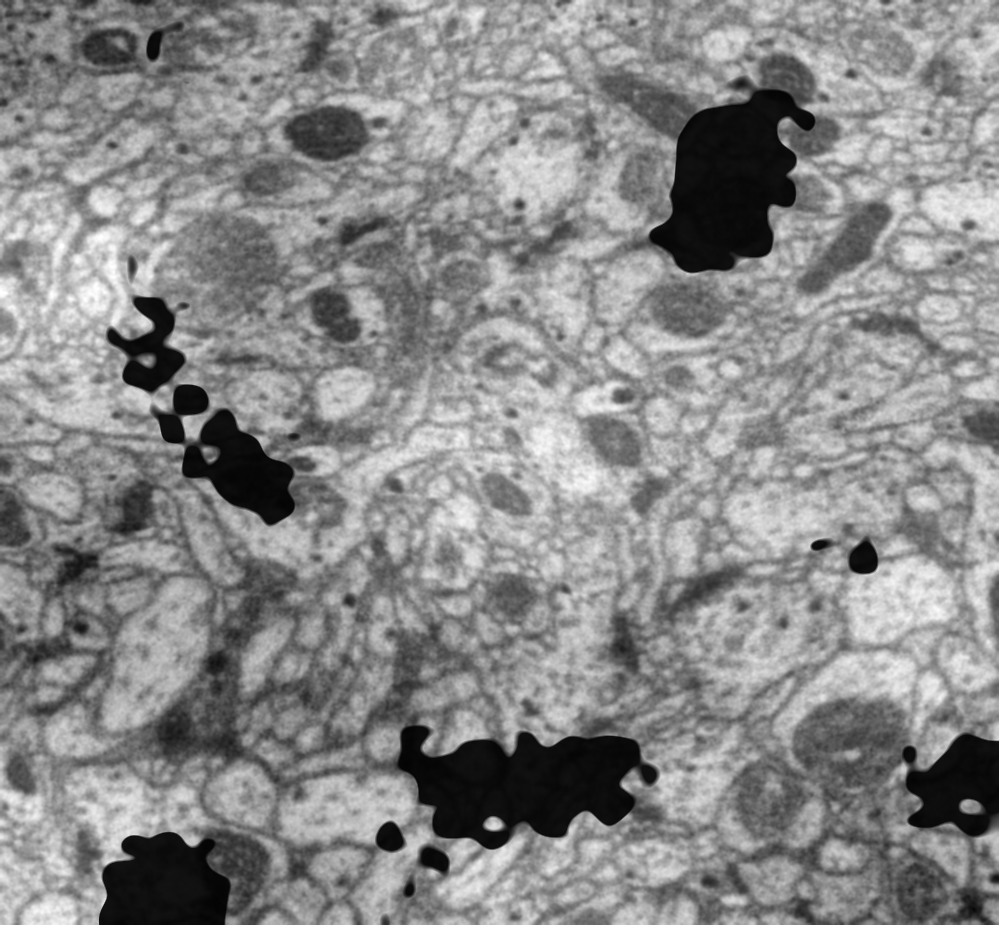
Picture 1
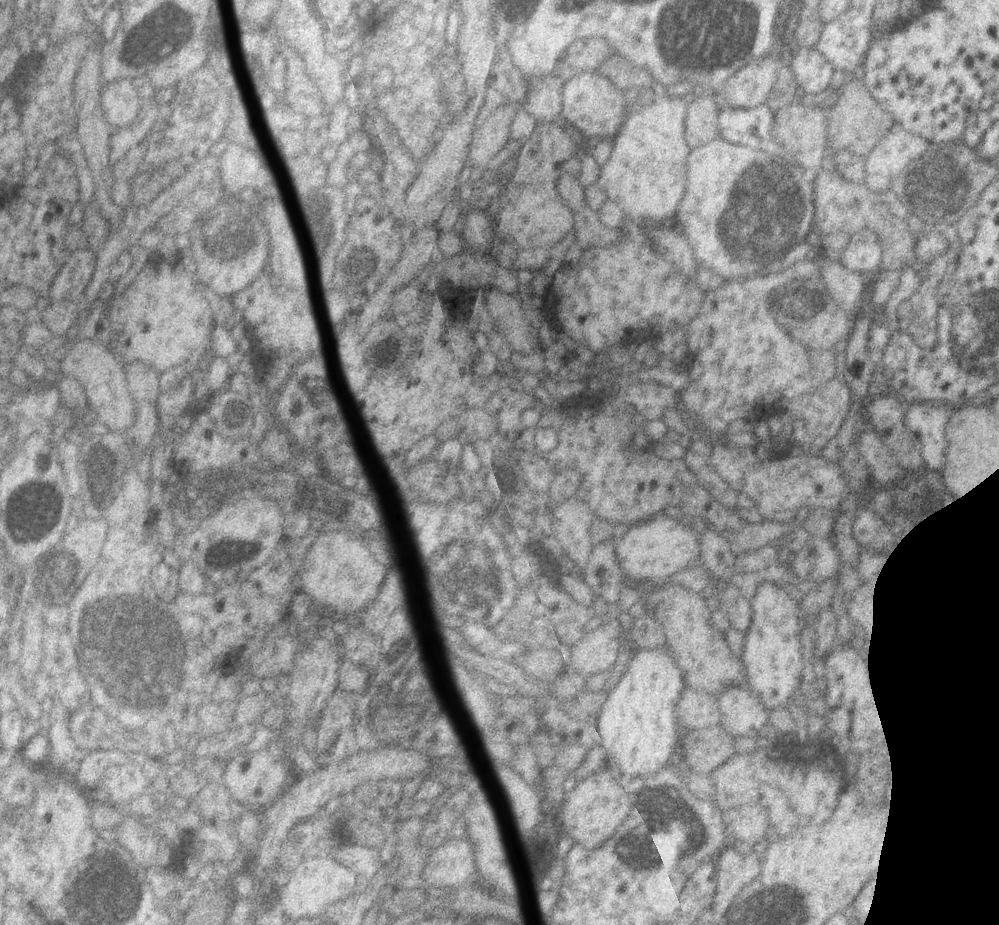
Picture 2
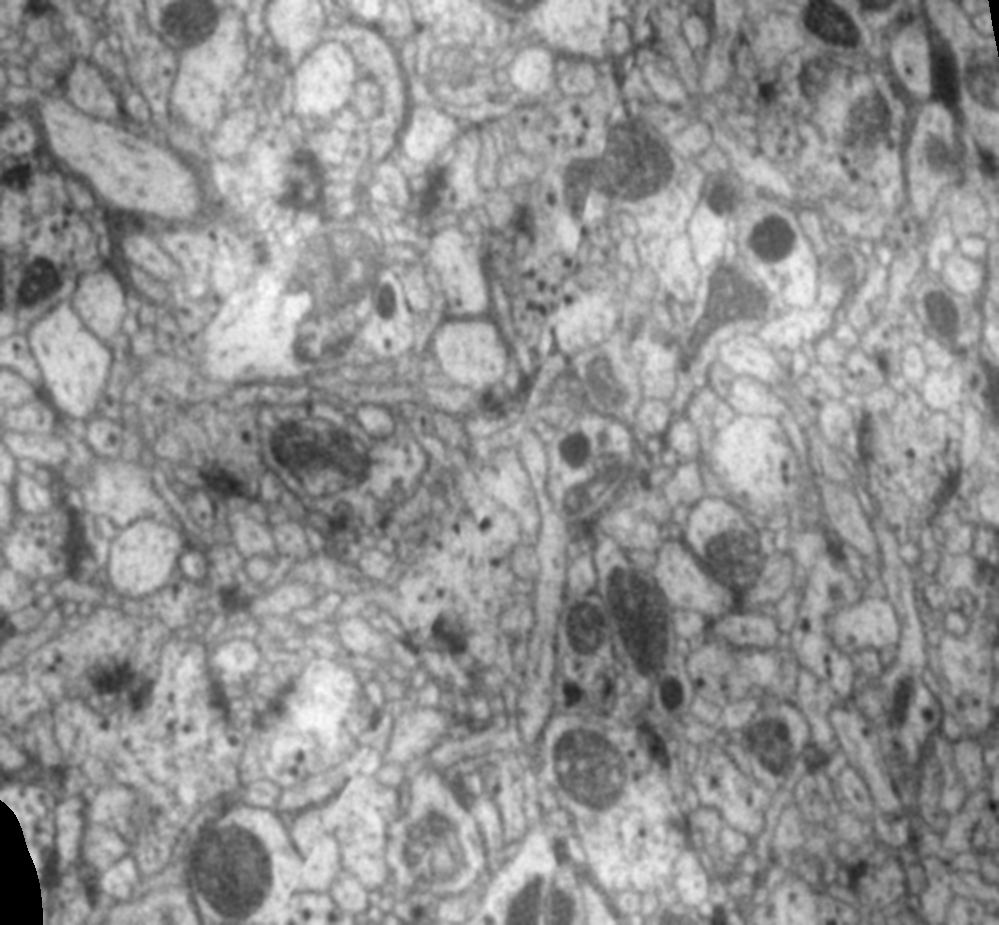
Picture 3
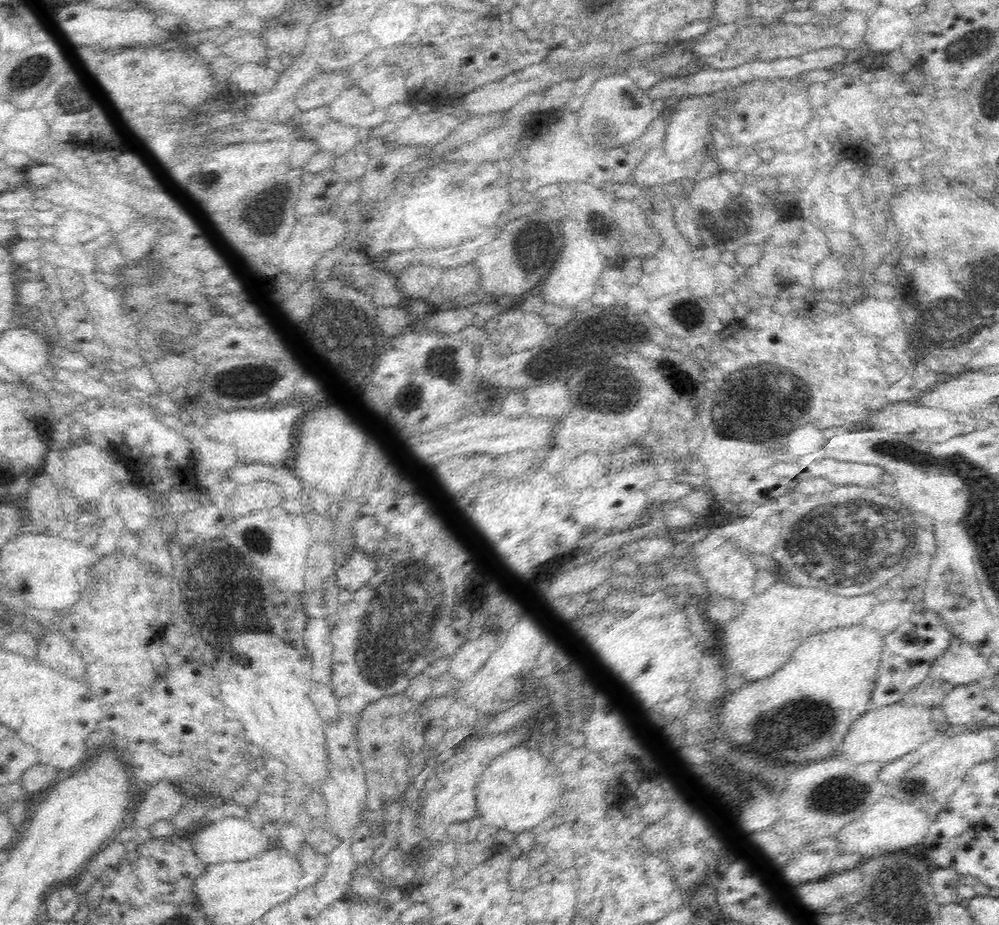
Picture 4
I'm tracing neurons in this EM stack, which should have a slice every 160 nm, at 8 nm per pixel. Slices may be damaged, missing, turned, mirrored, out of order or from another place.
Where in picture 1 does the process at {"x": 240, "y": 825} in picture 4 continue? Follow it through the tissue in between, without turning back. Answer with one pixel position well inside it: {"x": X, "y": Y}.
{"x": 244, "y": 792}

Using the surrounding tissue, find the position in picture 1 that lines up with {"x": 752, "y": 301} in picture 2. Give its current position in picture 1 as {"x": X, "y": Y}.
{"x": 754, "y": 763}

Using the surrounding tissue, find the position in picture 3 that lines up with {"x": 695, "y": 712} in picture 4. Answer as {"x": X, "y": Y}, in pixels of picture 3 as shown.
{"x": 254, "y": 793}

